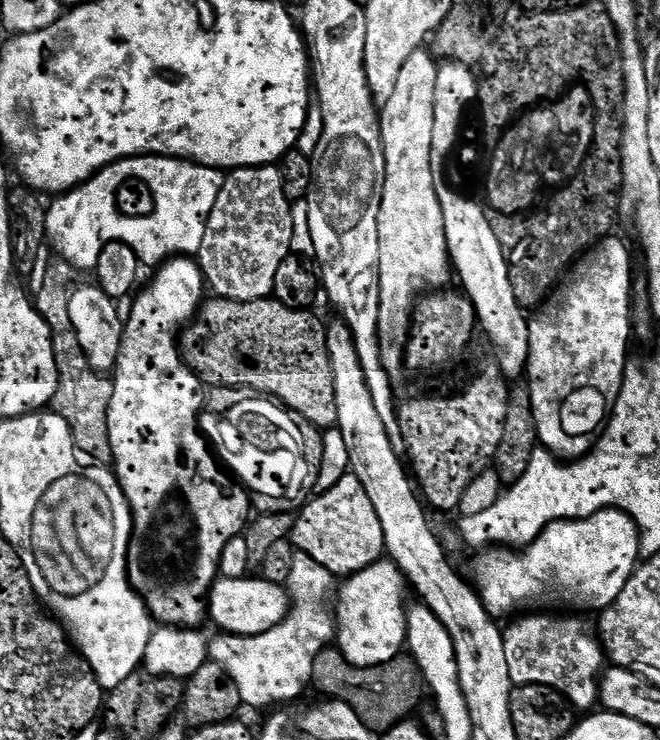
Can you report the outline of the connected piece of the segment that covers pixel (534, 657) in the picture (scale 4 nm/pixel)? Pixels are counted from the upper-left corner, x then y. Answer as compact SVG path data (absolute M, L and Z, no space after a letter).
M530 616L504 631L506 666L509 667L513 685L542 685L560 692L577 711L593 709L599 701L599 678L606 664L606 654L599 639L589 634L583 622L576 618L556 618L554 616Z

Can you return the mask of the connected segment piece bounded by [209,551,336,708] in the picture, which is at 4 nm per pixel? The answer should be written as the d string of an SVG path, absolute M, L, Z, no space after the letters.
M295 551L286 583L291 608L283 622L254 636L223 633L211 639L209 659L218 662L230 674L245 707L264 708L275 702L275 696L292 700L309 689L314 660L322 649L329 647L335 635L333 615L325 609L335 582L335 577L322 564L307 553Z

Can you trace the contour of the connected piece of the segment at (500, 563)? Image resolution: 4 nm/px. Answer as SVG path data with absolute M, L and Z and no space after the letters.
M607 508L581 520L556 520L544 527L537 540L521 551L524 552L521 556L515 556L512 552L515 551L496 546L477 555L480 557L476 560L474 587L496 618L501 618L523 604L573 604L576 608L595 610L609 608L642 560L640 528L633 522L632 516L620 508Z

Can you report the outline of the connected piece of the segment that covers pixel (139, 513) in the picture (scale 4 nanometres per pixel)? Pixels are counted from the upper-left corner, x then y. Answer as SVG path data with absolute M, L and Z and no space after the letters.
M173 258L159 265L155 272L156 281L131 301L132 313L129 316L127 313L124 320L124 337L114 369L108 411L112 464L132 511L128 581L148 607L153 621L173 628L199 629L200 623L206 620L208 593L220 576L222 550L226 550L230 538L247 529L253 515L253 497L239 479L231 480L216 465L207 442L196 429L196 419L204 404L204 396L200 393L202 381L181 356L176 335L196 319L196 313L205 303L203 271L195 259Z

